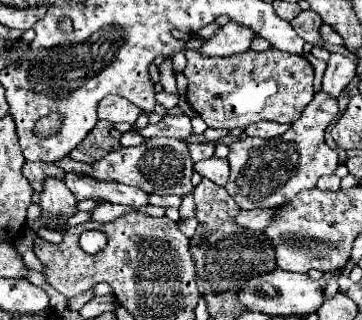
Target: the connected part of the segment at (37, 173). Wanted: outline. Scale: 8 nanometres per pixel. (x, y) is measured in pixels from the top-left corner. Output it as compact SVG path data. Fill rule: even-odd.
M26 161L22 167L22 175L30 181L30 185L34 187L36 193L42 191L42 183L46 177L62 177L64 171L60 171L60 167L56 167L54 163L32 163Z

